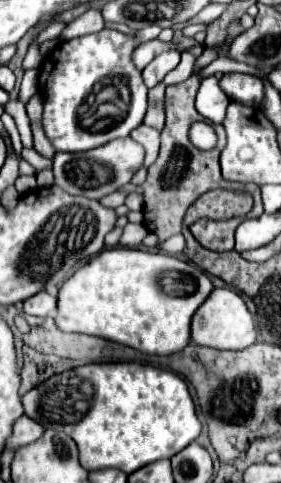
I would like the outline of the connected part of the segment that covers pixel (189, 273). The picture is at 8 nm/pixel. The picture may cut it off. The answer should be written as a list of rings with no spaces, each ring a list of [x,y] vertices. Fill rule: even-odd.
[[[108,248],[60,286],[54,322],[62,332],[90,334],[146,354],[168,356],[188,346],[190,320],[212,288],[206,272],[192,262],[138,248]]]

